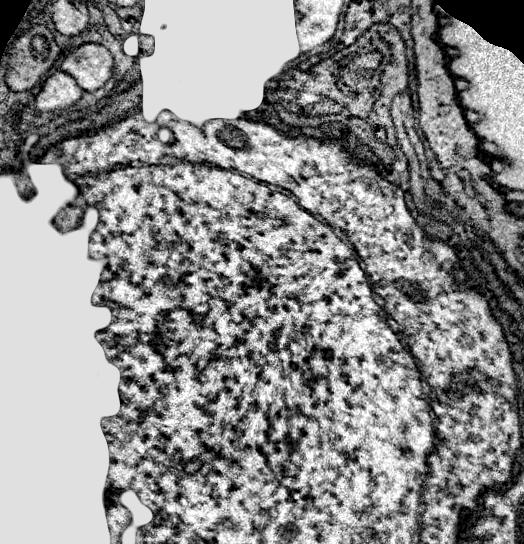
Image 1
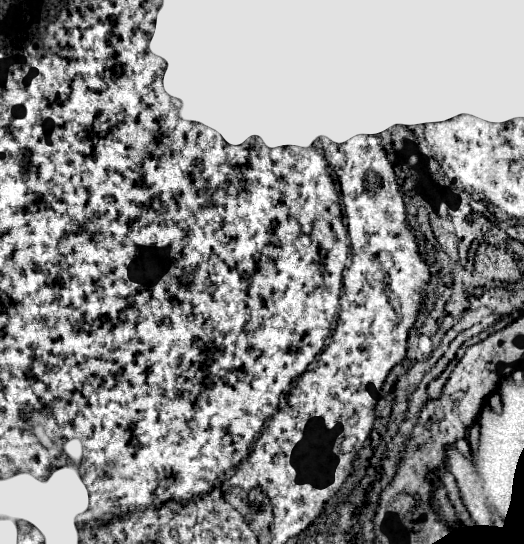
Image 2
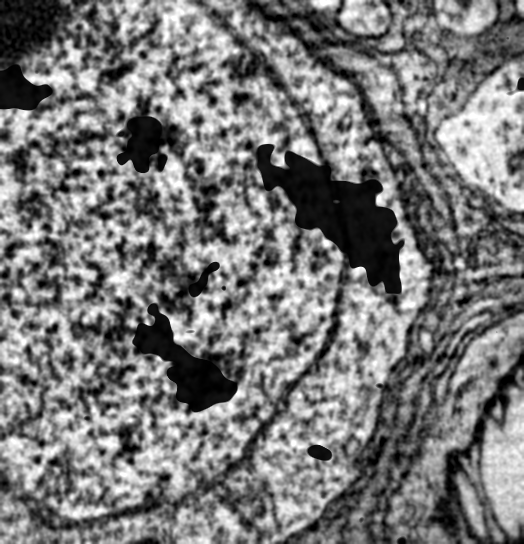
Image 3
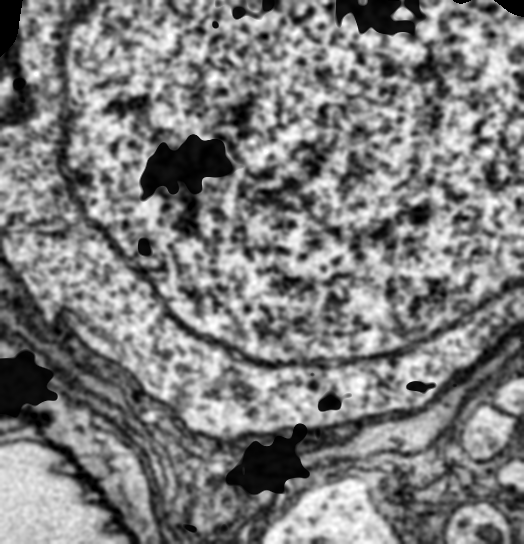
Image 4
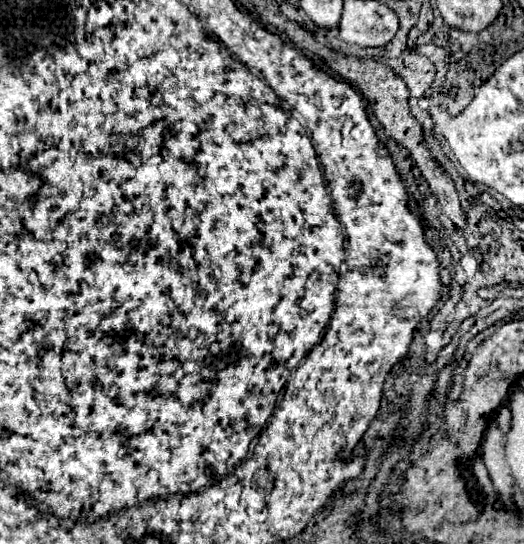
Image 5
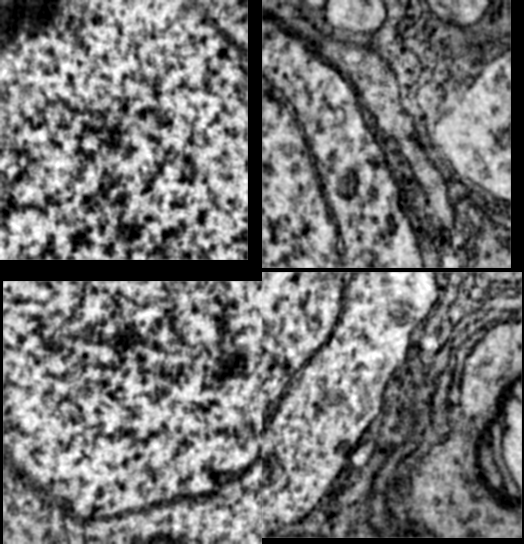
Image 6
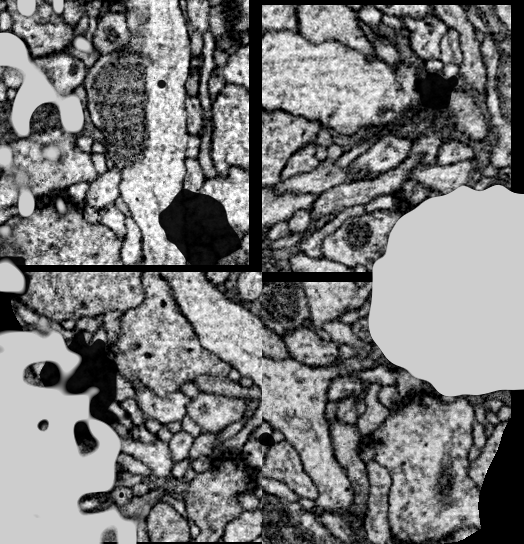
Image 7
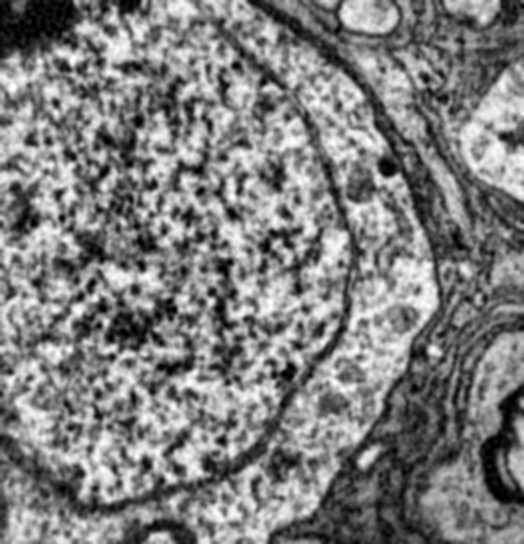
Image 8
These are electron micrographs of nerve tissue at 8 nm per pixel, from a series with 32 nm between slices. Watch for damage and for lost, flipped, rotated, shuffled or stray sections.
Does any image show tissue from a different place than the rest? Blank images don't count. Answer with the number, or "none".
7

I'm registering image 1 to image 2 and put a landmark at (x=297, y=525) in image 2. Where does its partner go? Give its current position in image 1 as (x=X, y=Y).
(x=503, y=351)

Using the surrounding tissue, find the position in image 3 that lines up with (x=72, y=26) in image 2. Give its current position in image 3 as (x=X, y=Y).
(x=67, y=34)

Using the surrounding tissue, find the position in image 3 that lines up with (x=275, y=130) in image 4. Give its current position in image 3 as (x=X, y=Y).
(x=118, y=296)

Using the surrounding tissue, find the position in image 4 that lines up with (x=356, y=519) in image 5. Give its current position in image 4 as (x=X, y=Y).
(x=3, y=314)

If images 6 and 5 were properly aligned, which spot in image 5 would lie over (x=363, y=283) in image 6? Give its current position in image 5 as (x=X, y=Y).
(x=361, y=278)

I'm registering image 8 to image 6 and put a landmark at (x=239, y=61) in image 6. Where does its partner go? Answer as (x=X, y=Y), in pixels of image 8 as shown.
(x=253, y=73)

